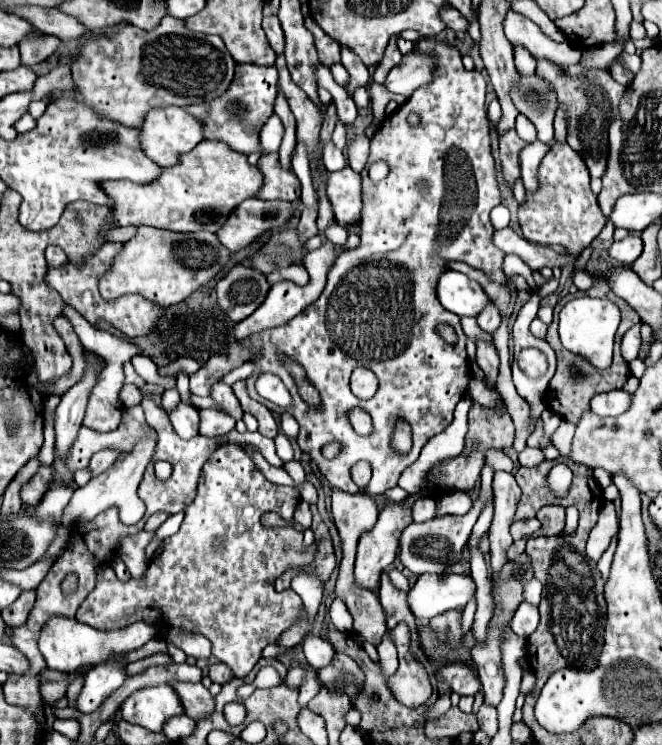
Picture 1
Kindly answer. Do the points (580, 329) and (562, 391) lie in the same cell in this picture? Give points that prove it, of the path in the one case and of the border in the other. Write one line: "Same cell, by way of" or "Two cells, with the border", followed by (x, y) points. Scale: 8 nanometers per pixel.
Two cells, with the border (563, 344), (567, 350), (584, 356), (599, 370), (605, 371), (612, 364)

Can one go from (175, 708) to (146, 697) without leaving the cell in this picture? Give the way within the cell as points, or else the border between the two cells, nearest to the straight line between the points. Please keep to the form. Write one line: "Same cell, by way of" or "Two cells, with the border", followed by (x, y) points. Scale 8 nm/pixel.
Same cell, by way of (161, 698)

